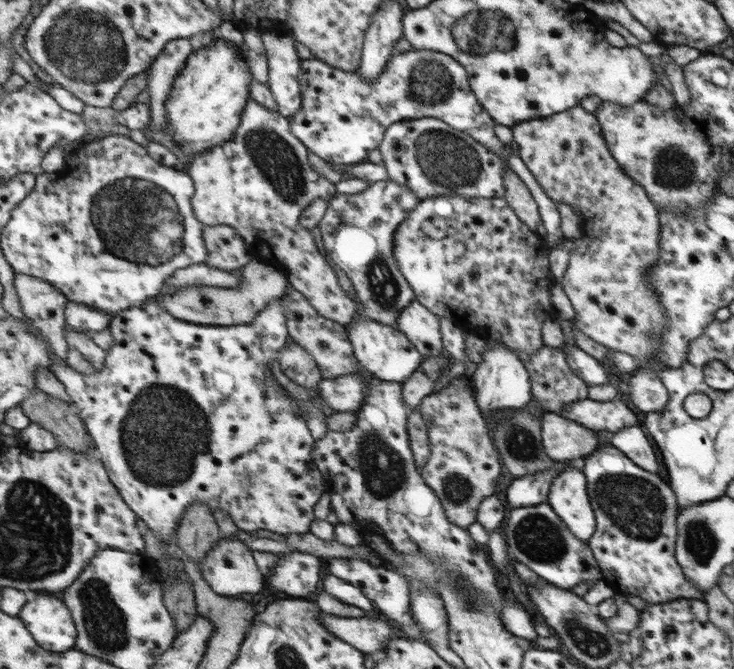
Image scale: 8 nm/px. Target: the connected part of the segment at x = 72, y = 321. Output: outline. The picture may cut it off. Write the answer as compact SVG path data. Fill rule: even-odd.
M70 301L67 308L67 326L78 332L89 332L91 330L100 331L102 328L111 329L112 314L106 314L98 308L92 308L88 304Z

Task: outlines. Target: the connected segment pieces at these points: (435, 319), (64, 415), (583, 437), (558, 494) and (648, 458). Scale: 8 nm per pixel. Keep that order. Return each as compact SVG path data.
M414 300L404 308L396 328L411 339L420 354L426 357L441 355L443 342L439 317L422 302Z
M40 391L30 395L21 406L33 423L54 432L60 438L62 447L88 453L96 445L80 409L74 402L70 403Z
M544 413L541 421L541 438L544 452L552 460L565 462L570 459L584 460L600 447L600 439L594 431L583 428L576 422L559 414Z
M564 466L563 472L551 482L547 503L571 528L576 538L584 542L590 540L596 530L596 519L581 467Z
M628 426L627 429L611 434L608 441L613 447L623 451L628 458L632 459L632 462L644 467L644 470L658 472L654 448L642 428Z

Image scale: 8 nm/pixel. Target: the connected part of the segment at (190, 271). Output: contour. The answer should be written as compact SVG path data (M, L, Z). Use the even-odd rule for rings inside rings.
M206 263L196 264L180 269L174 276L169 277L161 294L171 293L180 287L188 287L188 284L237 288L241 285L241 276L239 272L208 267Z

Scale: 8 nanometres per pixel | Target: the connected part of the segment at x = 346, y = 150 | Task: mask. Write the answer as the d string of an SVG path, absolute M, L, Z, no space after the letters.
M412 48L392 56L380 78L368 83L360 75L360 70L343 71L320 59L303 59L298 77L302 108L295 115L288 116L288 119L296 138L307 146L309 152L328 163L346 167L365 162L371 151L379 148L387 129L396 122L438 118L456 130L472 135L488 151L508 160L511 169L530 188L532 198L538 204L542 224L548 232L548 246L554 246L554 242L563 239L557 205L546 195L526 163L519 156L511 156L505 150L504 143L494 134L495 119L476 98L466 68L456 60L443 51Z

